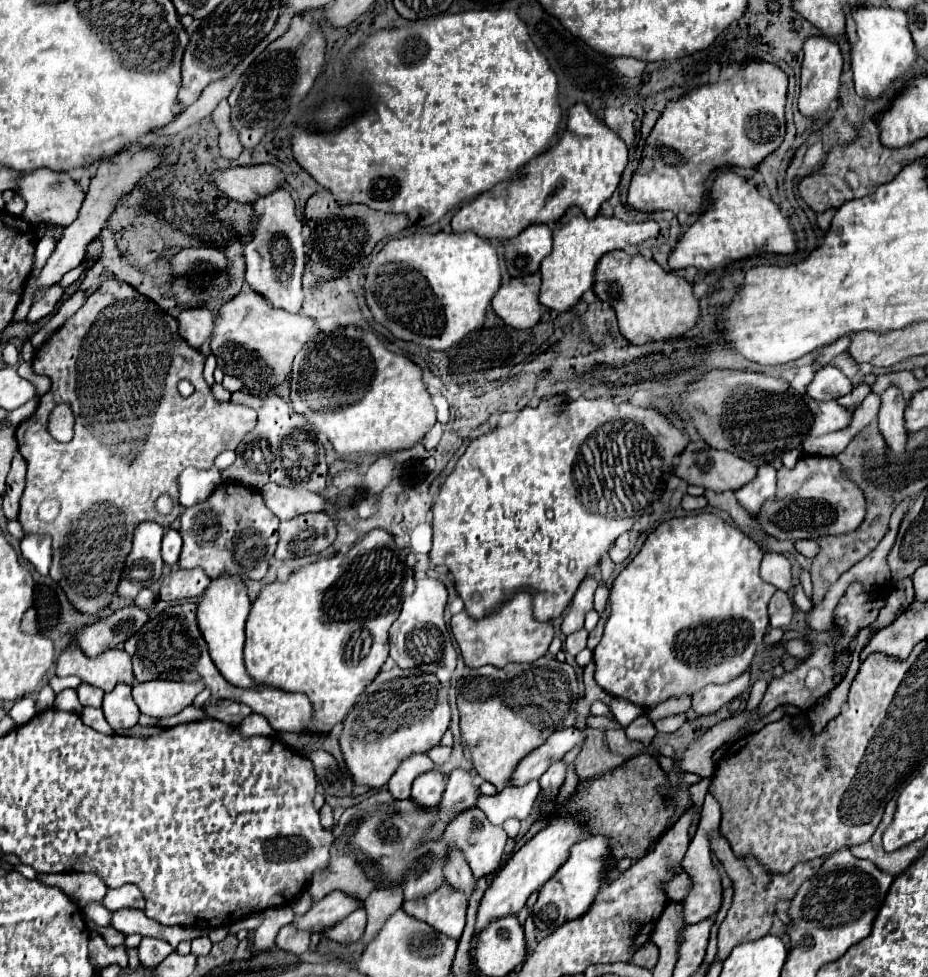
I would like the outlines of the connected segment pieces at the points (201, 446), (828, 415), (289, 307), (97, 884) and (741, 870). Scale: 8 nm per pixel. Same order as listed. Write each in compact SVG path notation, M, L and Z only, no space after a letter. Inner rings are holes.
M109 279L101 285L101 289L93 295L89 295L87 303L71 317L65 321L63 327L59 327L33 355L33 371L37 375L47 375L51 379L51 389L39 397L39 405L35 409L35 413L25 419L19 427L17 427L17 443L19 443L19 453L23 455L23 459L27 461L27 485L25 485L25 491L23 491L23 497L21 497L21 511L19 511L19 521L25 529L27 535L31 533L47 533L53 537L53 563L51 563L51 577L63 587L65 595L69 597L69 601L73 603L75 609L79 609L81 613L85 615L97 615L101 609L105 609L111 599L117 595L117 583L119 583L119 577L121 577L121 569L123 569L123 563L125 563L125 557L129 555L131 551L131 537L133 537L133 529L137 527L137 523L141 521L155 521L163 527L169 527L177 515L181 515L183 507L177 503L177 475L185 469L185 467L197 467L197 469L205 469L205 467L211 467L215 457L227 449L237 449L239 441L247 435L247 431L251 431L257 423L257 413L251 409L251 407L245 407L245 405L239 405L239 403L221 403L213 397L211 393L211 387L205 383L203 379L203 363L205 363L205 357L189 347L189 343L185 343L185 339L181 339L177 335L177 321L175 317L171 317L169 313L161 311L161 307L151 301L149 297L141 295L135 287L131 287L129 283L125 281L117 281L117 279ZM181 379L189 379L195 387L193 395L191 397L181 397L179 391L177 391L177 383ZM59 403L69 403L73 407L73 413L75 413L75 435L69 443L59 443L55 441L49 431L47 431L47 419L49 419L49 413L55 405ZM159 495L169 495L173 497L173 511L169 515L161 515L159 511L155 511L155 499Z
M809 399L809 409L813 415L813 427L811 427L813 437L841 431L851 421L851 413L845 407L837 405L835 401L819 403L815 399Z
M279 187L271 195L265 195L253 203L253 239L245 245L247 261L247 283L249 287L265 297L275 309L289 313L299 313L303 307L303 287L301 277L305 269L305 249L303 249L303 225L295 217L295 205L291 195Z
M37 875L37 879L43 885L49 887L59 887L73 903L77 903L79 909L85 909L91 903L101 903L107 887L105 883L93 875Z
M717 831L709 835L709 843L711 843L711 851L715 853L715 857L723 863L727 875L731 877L733 885L735 885L735 895L733 895L733 903L731 909L727 911L727 917L723 919L723 923L719 925L719 943L717 943L717 961L725 961L729 957L729 953L745 941L757 941L763 935L769 933L773 917L775 917L775 903L779 897L785 899L793 899L797 887L809 879L813 875L815 869L821 867L821 861L825 861L823 857L813 859L813 861L805 861L805 863L797 863L789 873L779 875L779 873L771 873L765 865L761 865L757 859L753 857L737 857L727 839Z

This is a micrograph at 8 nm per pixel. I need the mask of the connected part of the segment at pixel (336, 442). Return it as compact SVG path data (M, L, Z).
M359 327L337 329L317 341L309 341L295 355L291 369L291 405L305 415L319 433L325 433L339 455L393 453L413 447L437 423L435 407L421 377L421 367L403 355L395 355L371 331Z

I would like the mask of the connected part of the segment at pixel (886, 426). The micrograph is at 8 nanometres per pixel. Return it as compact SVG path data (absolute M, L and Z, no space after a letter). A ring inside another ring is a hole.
M891 385L881 393L881 409L879 409L879 431L883 433L885 441L889 443L889 449L893 455L901 455L905 451L907 443L907 431L903 425L903 411L905 411L905 399L899 387Z

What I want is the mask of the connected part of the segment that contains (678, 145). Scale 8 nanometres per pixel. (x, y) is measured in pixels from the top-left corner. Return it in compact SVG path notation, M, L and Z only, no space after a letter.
M749 61L743 65L731 63L721 67L717 83L707 83L687 91L677 101L669 101L661 111L647 143L643 147L643 157L633 173L629 185L629 205L633 209L651 211L685 211L695 213L703 203L705 181L711 171L719 167L757 167L767 155L771 155L785 137L785 97L787 97L787 75L767 61Z

